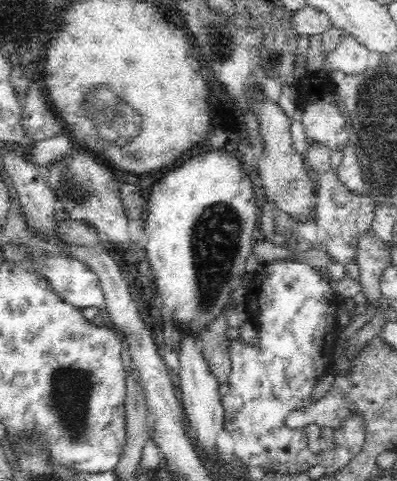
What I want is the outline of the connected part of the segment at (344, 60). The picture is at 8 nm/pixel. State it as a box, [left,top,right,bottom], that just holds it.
[324,34,370,76]

